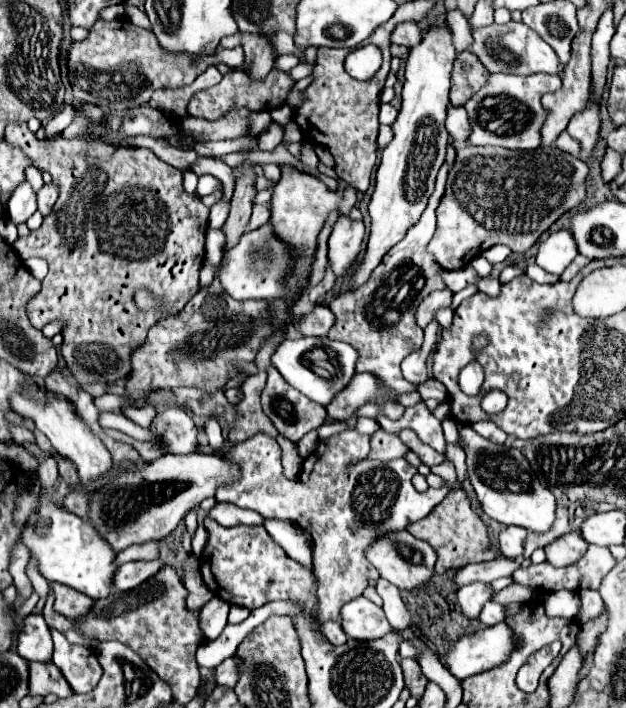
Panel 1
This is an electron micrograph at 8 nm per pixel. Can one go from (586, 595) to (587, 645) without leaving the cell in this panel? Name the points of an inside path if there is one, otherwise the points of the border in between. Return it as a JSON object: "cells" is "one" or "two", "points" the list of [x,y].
{"cells":"two","points":[[579,624],[584,625],[584,623],[588,623],[588,621],[592,621],[598,618],[605,611]]}

